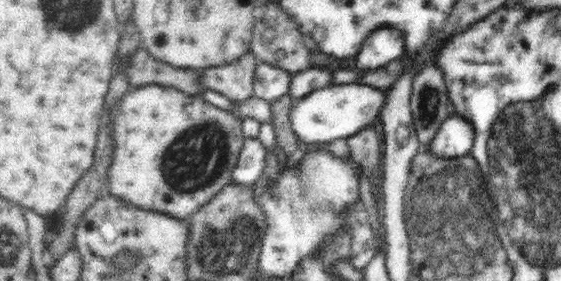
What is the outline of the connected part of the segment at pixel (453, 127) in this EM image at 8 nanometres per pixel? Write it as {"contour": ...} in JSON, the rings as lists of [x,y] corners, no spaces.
{"contour":[[[455,112],[440,123],[434,138],[423,148],[439,158],[463,158],[469,156],[473,144],[473,126]]]}

